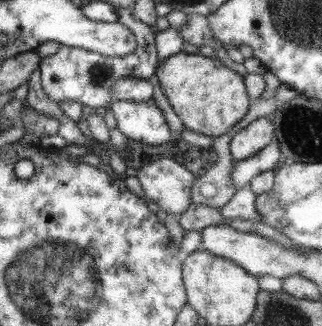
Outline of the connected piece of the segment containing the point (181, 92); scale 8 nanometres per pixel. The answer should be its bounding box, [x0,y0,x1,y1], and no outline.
[153,51,249,138]

